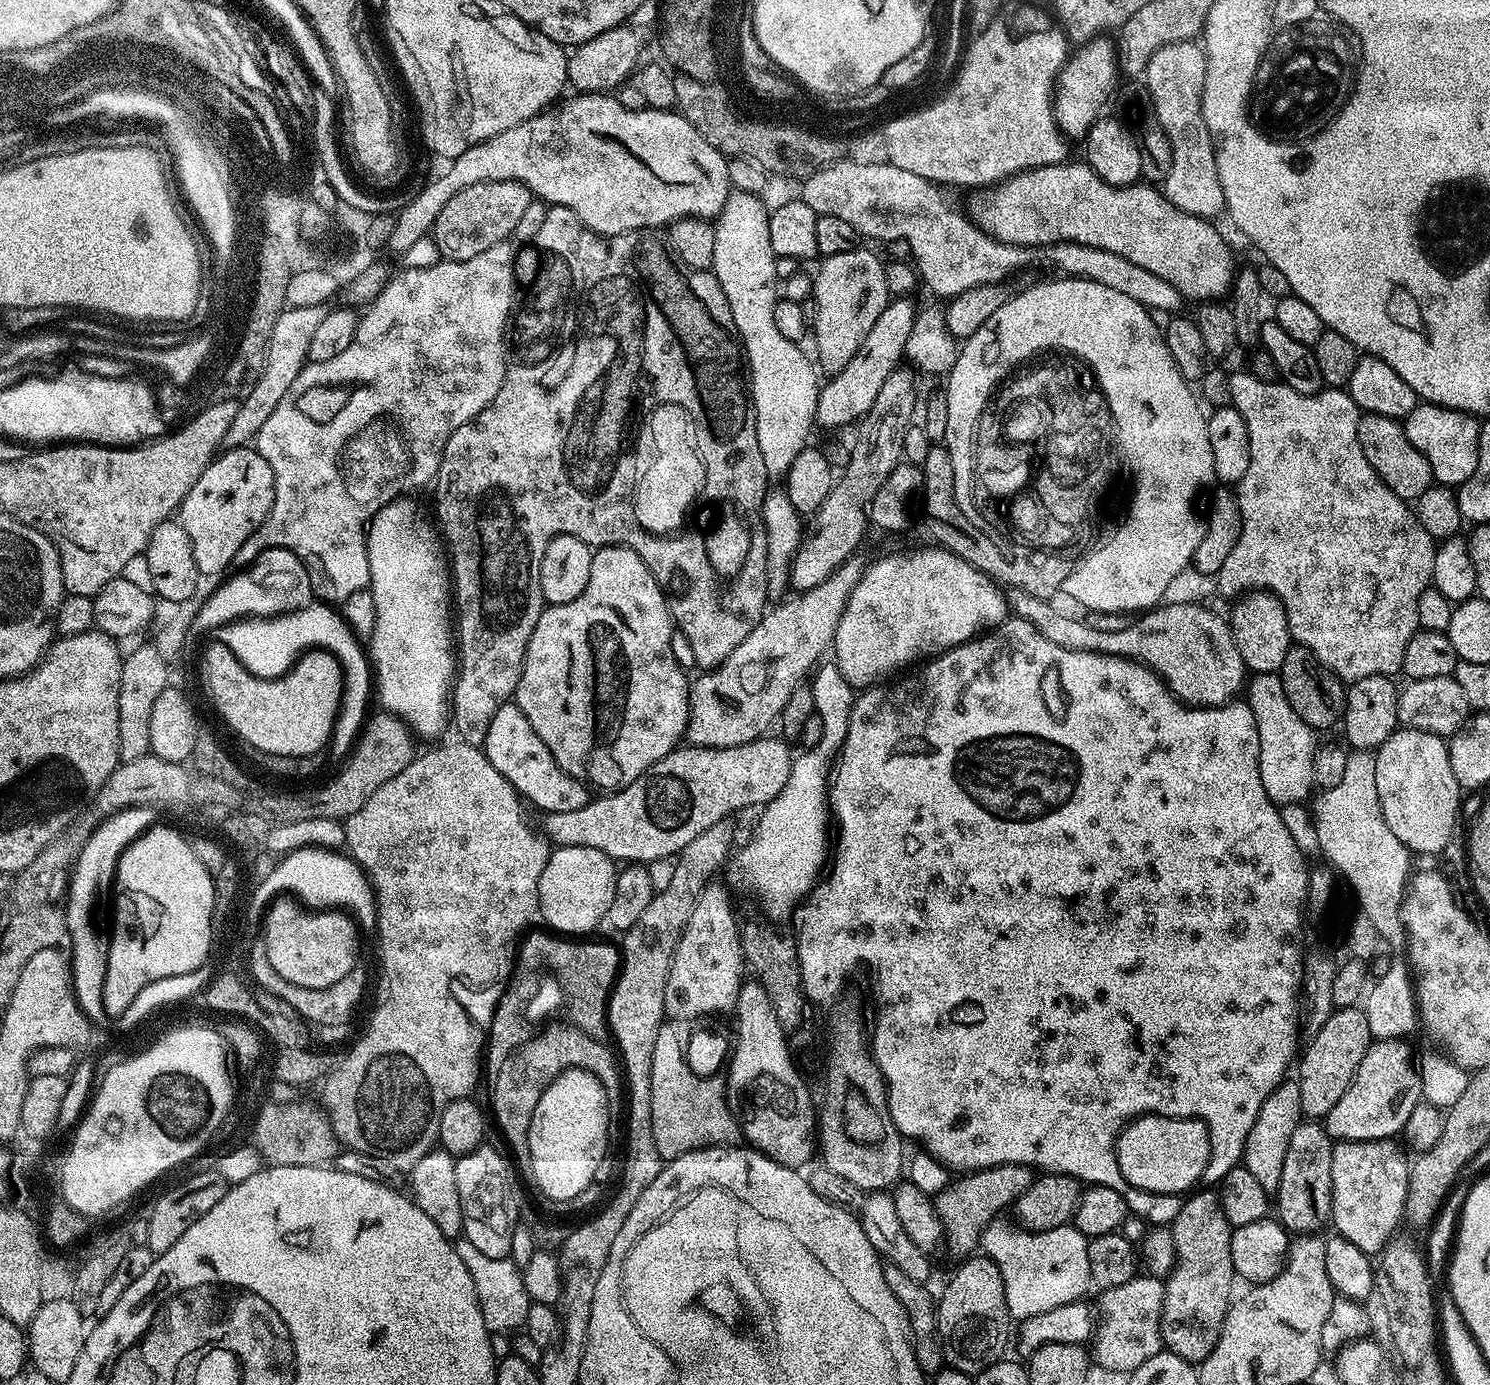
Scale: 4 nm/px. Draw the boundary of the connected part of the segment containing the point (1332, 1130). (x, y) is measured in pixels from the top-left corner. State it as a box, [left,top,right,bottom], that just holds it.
[1323,1039,1422,1141]

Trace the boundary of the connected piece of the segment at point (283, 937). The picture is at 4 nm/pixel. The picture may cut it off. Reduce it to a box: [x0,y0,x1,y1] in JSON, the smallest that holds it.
[262,902,358,988]

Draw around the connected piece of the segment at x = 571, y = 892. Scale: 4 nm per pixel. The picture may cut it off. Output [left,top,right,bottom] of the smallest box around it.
[538,848,617,938]

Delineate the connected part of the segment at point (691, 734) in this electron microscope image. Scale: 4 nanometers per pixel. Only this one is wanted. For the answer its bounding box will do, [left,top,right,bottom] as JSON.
[686,556,866,748]

